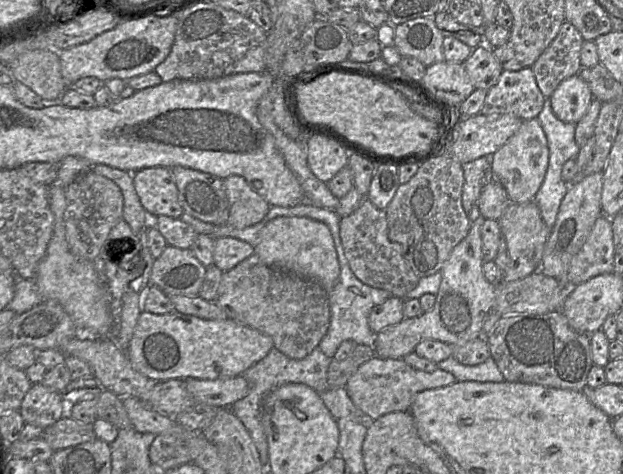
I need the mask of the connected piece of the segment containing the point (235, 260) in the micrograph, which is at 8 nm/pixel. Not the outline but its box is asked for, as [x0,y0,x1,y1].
[213,237,255,273]

